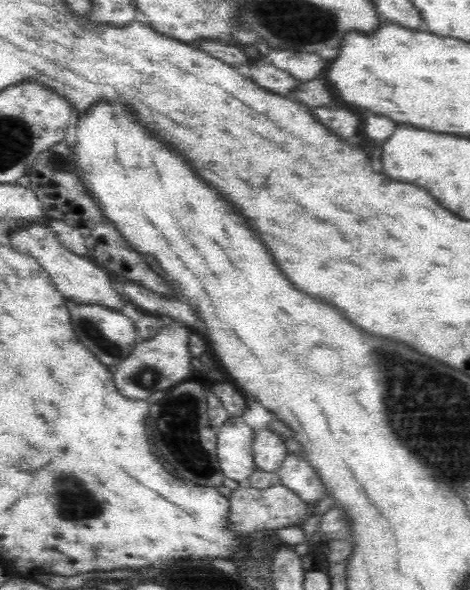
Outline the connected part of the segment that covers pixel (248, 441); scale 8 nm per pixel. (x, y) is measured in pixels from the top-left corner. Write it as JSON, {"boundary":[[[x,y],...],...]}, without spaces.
{"boundary":[[[231,416],[217,431],[216,453],[221,471],[227,478],[244,483],[258,470],[252,451],[255,431],[240,416]]]}

